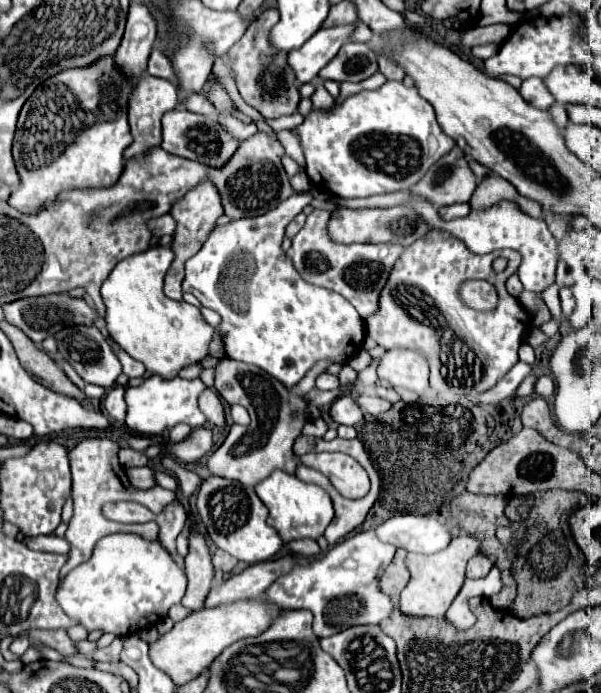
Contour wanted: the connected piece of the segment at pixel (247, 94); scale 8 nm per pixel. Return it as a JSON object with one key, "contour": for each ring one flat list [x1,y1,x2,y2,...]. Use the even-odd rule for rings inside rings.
{"contour":[[270,8,266,14,262,14,262,18,252,22,246,34,226,52,228,66,234,74,240,96,244,98,246,104,256,108,264,118,280,118,286,114,294,114,300,102,298,80,288,64,288,54,278,50,270,42,270,28,278,20,280,20,280,12,276,8]]}

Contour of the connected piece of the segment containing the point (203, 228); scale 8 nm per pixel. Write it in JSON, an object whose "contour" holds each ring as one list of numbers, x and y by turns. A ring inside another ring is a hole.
{"contour":[[204,180,200,182,194,192,188,192,182,200,178,200,178,208,176,208,176,232,174,232,174,242,172,242,172,250,176,254,174,258,174,264,170,266,168,274,166,274,166,282,164,282,164,292,168,298,172,300,182,300,182,280,184,280,184,262,194,256,202,244,208,240,210,232,214,230,216,226,216,220,224,214,224,208,222,208,222,200,220,200,220,192,218,188,210,182,210,180]]}

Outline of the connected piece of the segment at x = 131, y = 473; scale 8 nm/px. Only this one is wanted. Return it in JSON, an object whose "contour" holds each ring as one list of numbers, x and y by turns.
{"contour":[[149,466,133,467,127,469,126,473,132,486,136,486,136,488,152,488,156,484]]}

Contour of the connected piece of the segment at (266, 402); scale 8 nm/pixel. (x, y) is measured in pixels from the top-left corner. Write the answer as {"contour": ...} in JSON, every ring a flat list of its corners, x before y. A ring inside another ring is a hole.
{"contour":[[230,358,220,360,214,368,216,370,214,388,226,402,242,404,250,414,250,424,248,426,234,424,230,428,230,434,226,436,224,444,206,462,210,474,232,478,248,486,256,486,258,480,266,478,276,468,294,474,298,458,294,458,292,444,306,422,304,416,294,416,294,412,304,410,306,404,302,400,302,394,314,388,316,376,322,374,326,366,328,362,318,362,318,366,314,366,314,370,310,370,310,374,302,378,302,382,294,386,294,390,286,390,276,378,270,378,270,374,266,374,264,370,258,370,258,366,250,366]]}

